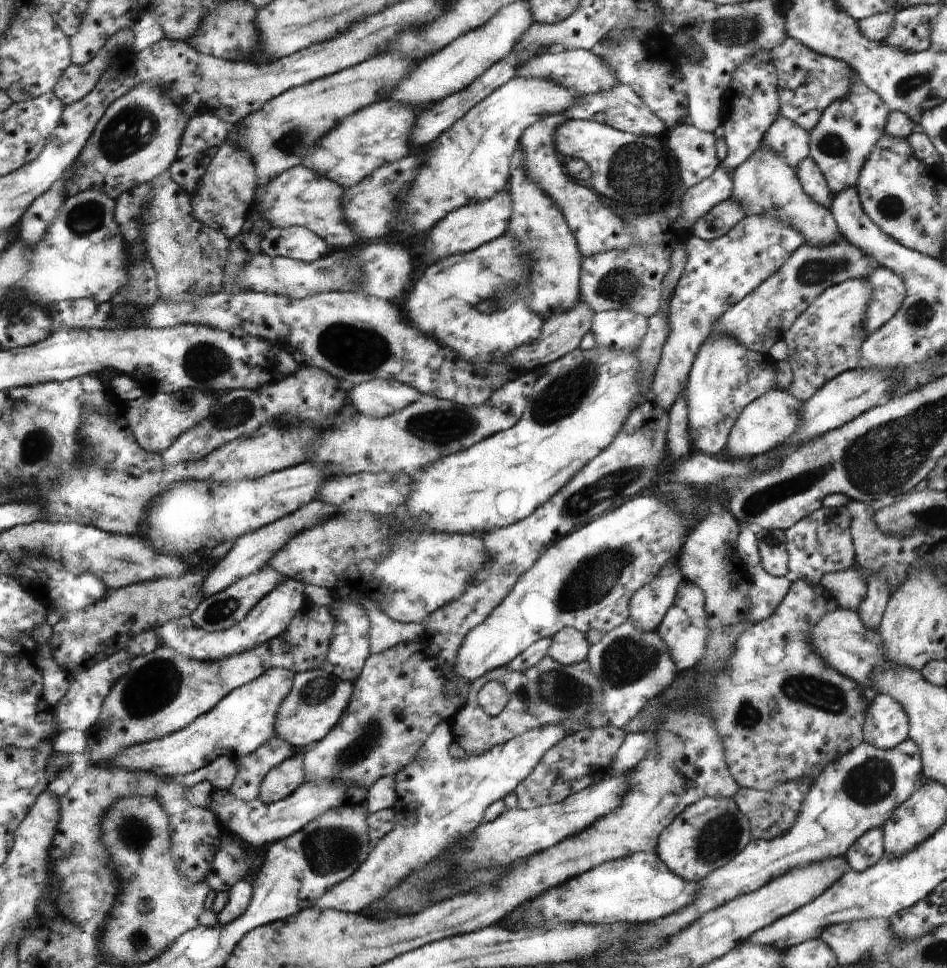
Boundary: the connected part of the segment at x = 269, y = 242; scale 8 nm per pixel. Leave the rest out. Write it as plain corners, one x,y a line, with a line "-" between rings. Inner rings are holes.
270,227
262,237
261,252
271,257
290,257
309,263
331,251
325,239
306,227

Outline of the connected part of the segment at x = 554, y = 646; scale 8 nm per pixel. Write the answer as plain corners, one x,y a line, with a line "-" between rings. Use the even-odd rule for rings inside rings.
574,627
561,629
552,636
547,655
562,665
573,665
587,660
591,644
585,634

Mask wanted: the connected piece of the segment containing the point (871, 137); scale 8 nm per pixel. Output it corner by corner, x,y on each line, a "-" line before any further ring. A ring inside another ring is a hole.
859,77
853,80
853,85
850,85
849,93
846,93
844,98
832,102
823,110
818,124
809,131
809,157
818,165
834,194
855,186
866,159
885,132
889,112
881,96
864,85

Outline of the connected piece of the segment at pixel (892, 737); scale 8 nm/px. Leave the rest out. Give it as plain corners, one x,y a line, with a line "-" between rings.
884,693
872,696
865,712
863,739
879,749
891,749
909,738
909,718
899,702

